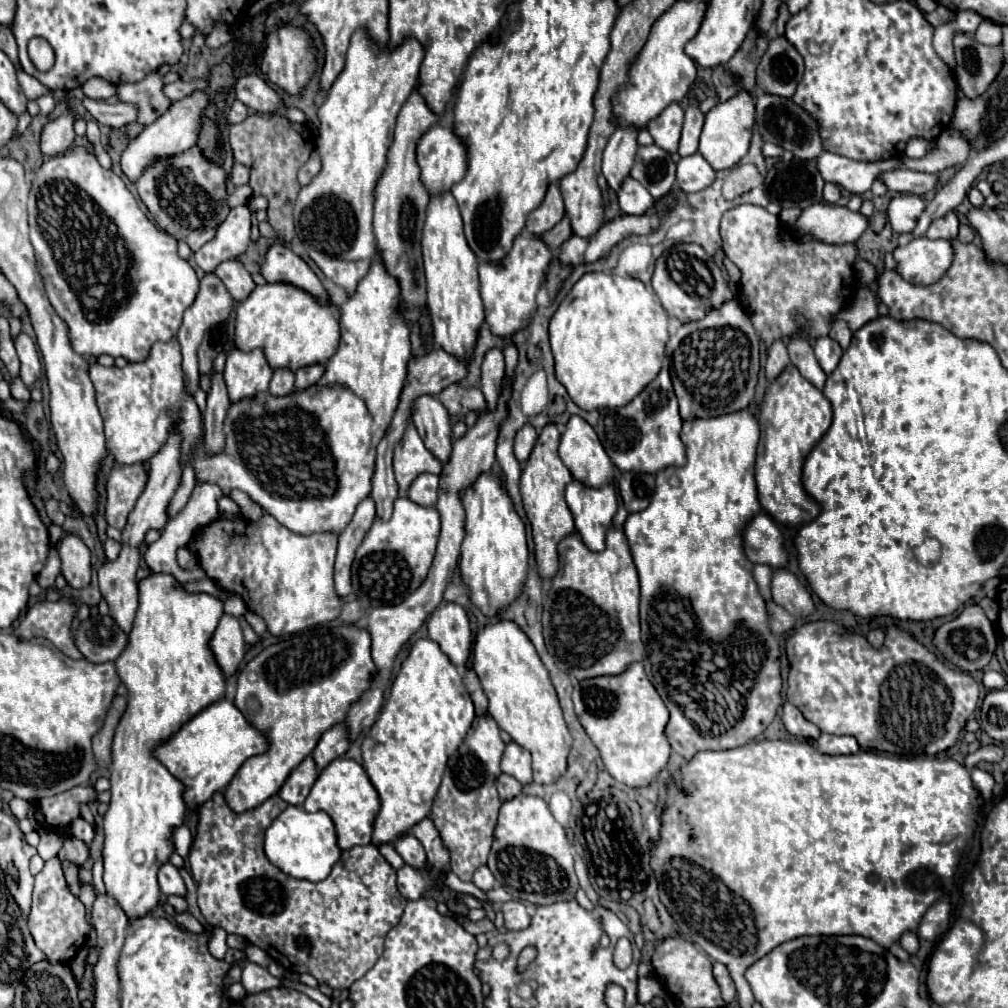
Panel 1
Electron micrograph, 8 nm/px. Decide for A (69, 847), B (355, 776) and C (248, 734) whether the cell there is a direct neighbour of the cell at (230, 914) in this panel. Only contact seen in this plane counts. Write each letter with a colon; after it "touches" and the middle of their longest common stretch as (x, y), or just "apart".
A: apart
B: touches (355, 846)
C: touches (211, 796)

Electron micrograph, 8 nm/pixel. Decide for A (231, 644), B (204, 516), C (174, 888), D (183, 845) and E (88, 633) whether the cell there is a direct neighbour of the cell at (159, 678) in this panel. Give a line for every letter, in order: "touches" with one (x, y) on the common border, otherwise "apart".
A: touches (212, 651)
B: touches (168, 574)
C: touches (158, 881)
D: touches (172, 836)
E: touches (123, 650)

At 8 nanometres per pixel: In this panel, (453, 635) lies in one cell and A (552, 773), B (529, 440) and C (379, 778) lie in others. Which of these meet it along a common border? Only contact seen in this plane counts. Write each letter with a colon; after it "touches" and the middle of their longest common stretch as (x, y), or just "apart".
A: touches (471, 647)
B: apart
C: touches (444, 653)

